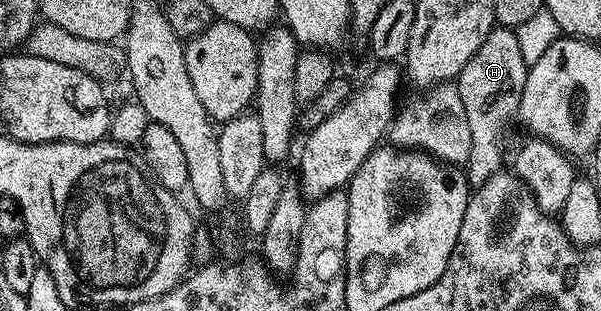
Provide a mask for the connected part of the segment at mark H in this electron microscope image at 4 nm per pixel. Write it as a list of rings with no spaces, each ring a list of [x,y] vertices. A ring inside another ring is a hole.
[[[495,28],[479,44],[479,52],[467,60],[465,67],[455,79],[459,96],[463,100],[463,108],[467,112],[467,125],[471,128],[471,146],[467,163],[467,177],[470,187],[482,186],[493,174],[502,169],[501,166],[501,129],[509,117],[518,113],[523,96],[523,88],[527,84],[530,63],[523,60],[523,51],[519,49],[519,40],[516,33],[509,28]]]

